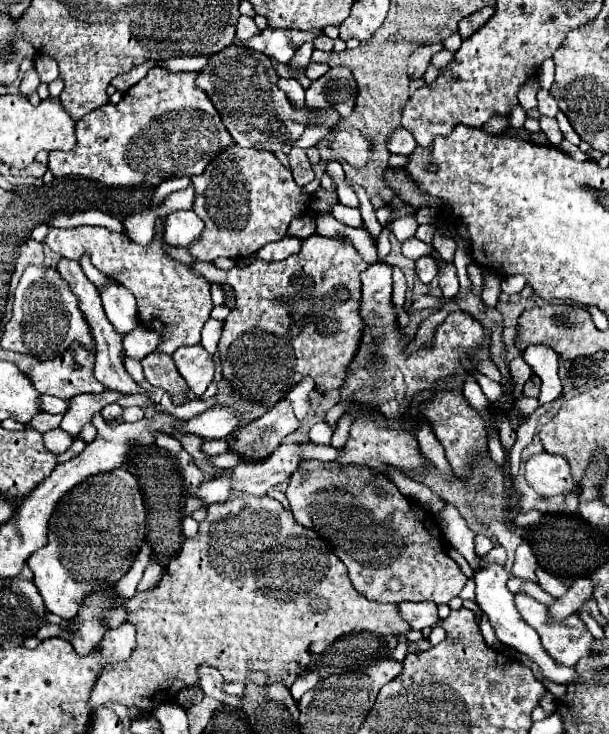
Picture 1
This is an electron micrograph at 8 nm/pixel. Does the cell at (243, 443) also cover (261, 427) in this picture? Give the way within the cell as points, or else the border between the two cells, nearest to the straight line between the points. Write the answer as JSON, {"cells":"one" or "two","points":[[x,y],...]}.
{"cells":"one","points":[[253,436]]}

